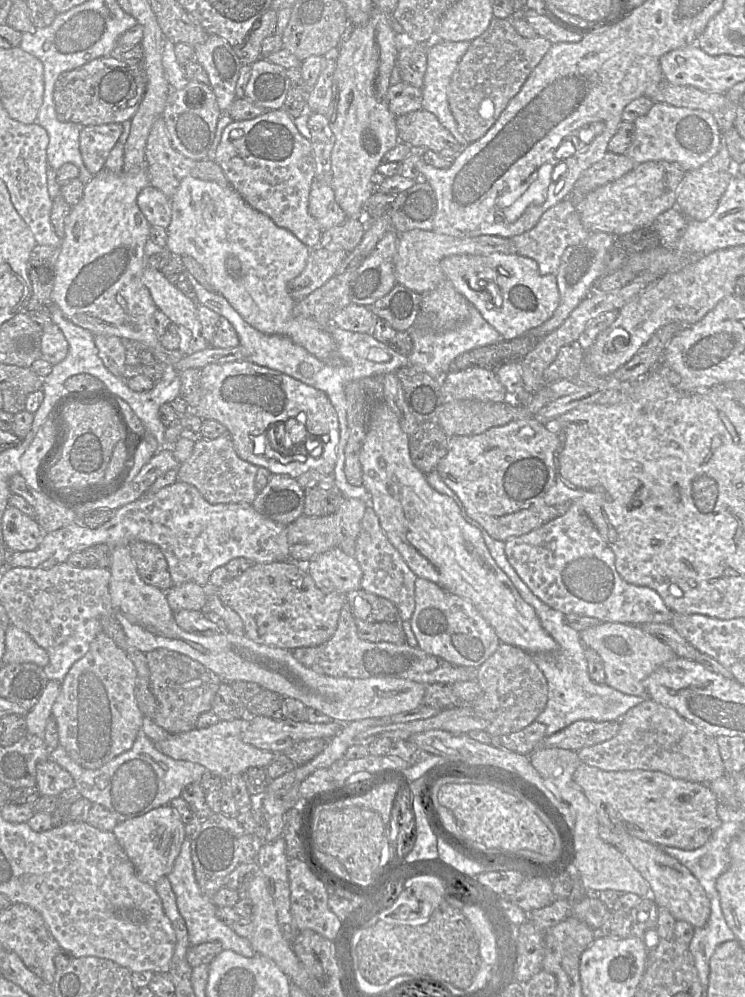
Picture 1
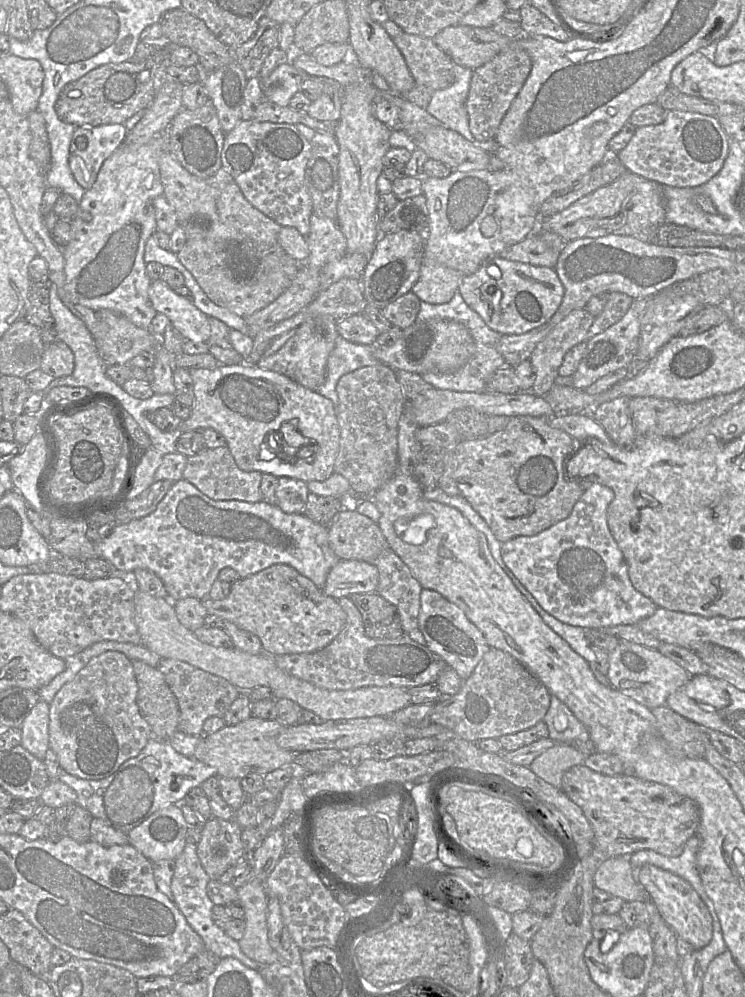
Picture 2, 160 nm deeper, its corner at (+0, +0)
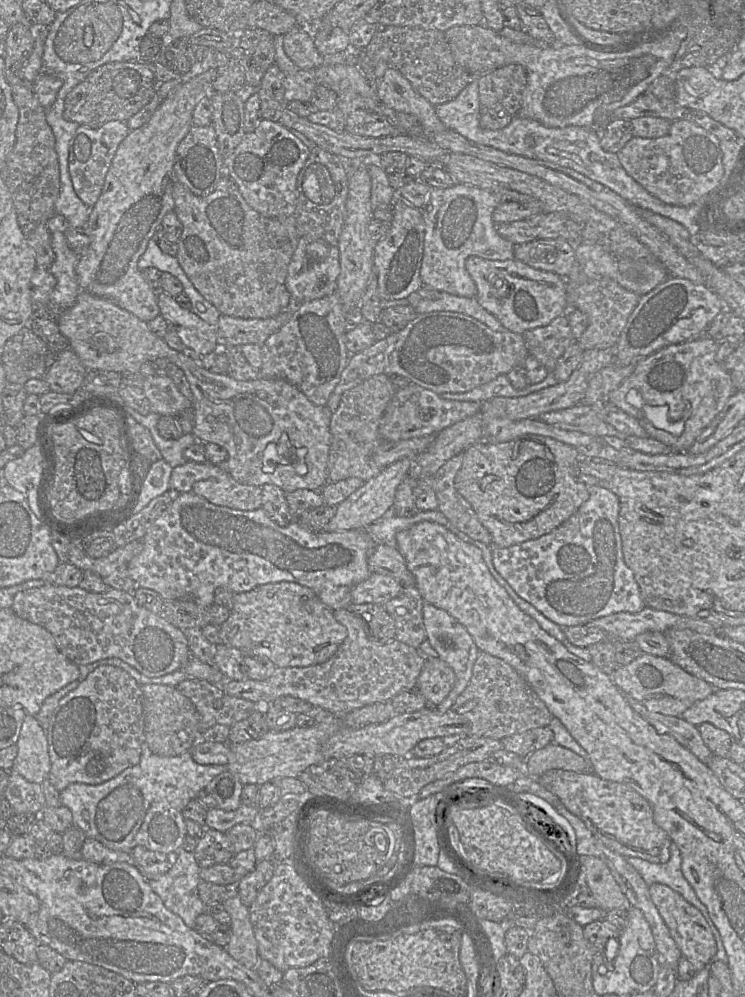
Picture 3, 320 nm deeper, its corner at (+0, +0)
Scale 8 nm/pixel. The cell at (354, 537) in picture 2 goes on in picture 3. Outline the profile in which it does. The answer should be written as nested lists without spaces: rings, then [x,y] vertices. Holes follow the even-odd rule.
[[[375,543],[368,557],[368,565],[371,572],[391,576],[403,587],[415,586],[415,579],[397,548]]]

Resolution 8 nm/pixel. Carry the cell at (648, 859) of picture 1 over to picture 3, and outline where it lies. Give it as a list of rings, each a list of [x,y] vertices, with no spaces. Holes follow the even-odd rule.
[[[664,884],[650,885],[649,893],[681,955],[688,960],[694,973],[699,972],[717,952],[716,941],[704,916],[678,892]]]

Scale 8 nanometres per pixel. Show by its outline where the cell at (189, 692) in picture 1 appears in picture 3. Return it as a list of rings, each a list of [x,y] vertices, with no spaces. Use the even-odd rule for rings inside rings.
[[[188,677],[175,688],[192,702],[199,713],[202,732],[216,724],[232,727],[248,719],[259,707],[252,701],[226,694],[220,685],[198,678]]]

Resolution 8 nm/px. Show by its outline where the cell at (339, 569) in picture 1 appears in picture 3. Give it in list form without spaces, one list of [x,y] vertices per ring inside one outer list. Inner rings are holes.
[[[371,572],[367,579],[351,590],[353,604],[380,604],[397,597],[403,589],[401,583],[391,576]]]

